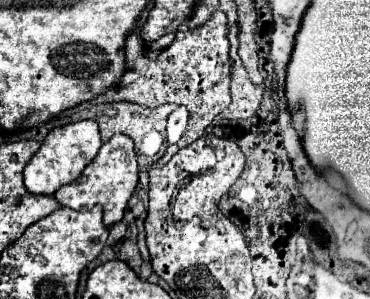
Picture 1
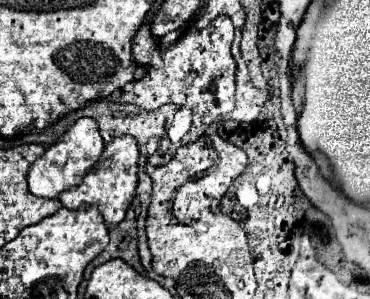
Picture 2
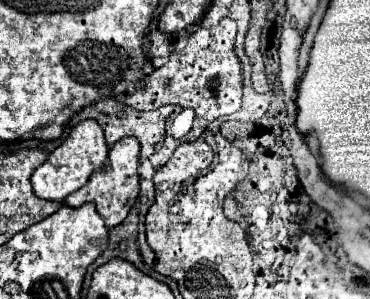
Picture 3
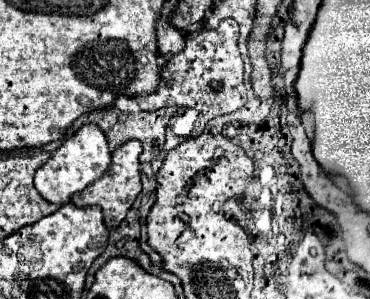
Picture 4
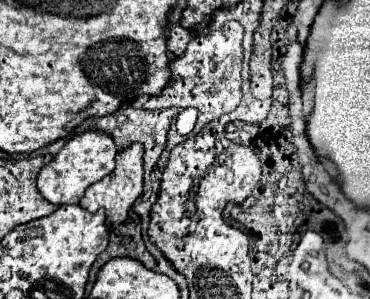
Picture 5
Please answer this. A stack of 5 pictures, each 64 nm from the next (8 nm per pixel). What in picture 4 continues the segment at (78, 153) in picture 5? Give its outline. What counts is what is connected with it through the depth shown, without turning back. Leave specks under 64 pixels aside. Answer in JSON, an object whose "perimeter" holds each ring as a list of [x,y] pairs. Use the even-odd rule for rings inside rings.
{"perimeter":[[[84,124],[74,136],[70,136],[50,158],[36,170],[34,188],[52,204],[68,204],[74,194],[98,180],[110,168],[110,148],[104,132],[96,124]]]}

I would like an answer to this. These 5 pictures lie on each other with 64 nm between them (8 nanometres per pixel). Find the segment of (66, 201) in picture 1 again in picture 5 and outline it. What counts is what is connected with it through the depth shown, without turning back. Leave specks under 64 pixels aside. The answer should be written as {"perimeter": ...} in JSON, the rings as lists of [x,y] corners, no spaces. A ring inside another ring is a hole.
{"perimeter":[[[134,142],[126,150],[118,152],[116,154],[116,168],[114,168],[114,172],[110,172],[108,176],[104,176],[100,182],[92,184],[84,192],[84,196],[80,200],[80,206],[86,208],[86,210],[90,210],[90,212],[96,212],[98,208],[104,208],[106,210],[106,226],[108,228],[120,226],[126,220],[130,206],[142,194],[142,176],[144,176],[142,156],[144,156],[144,148],[142,148],[140,142]]]}

